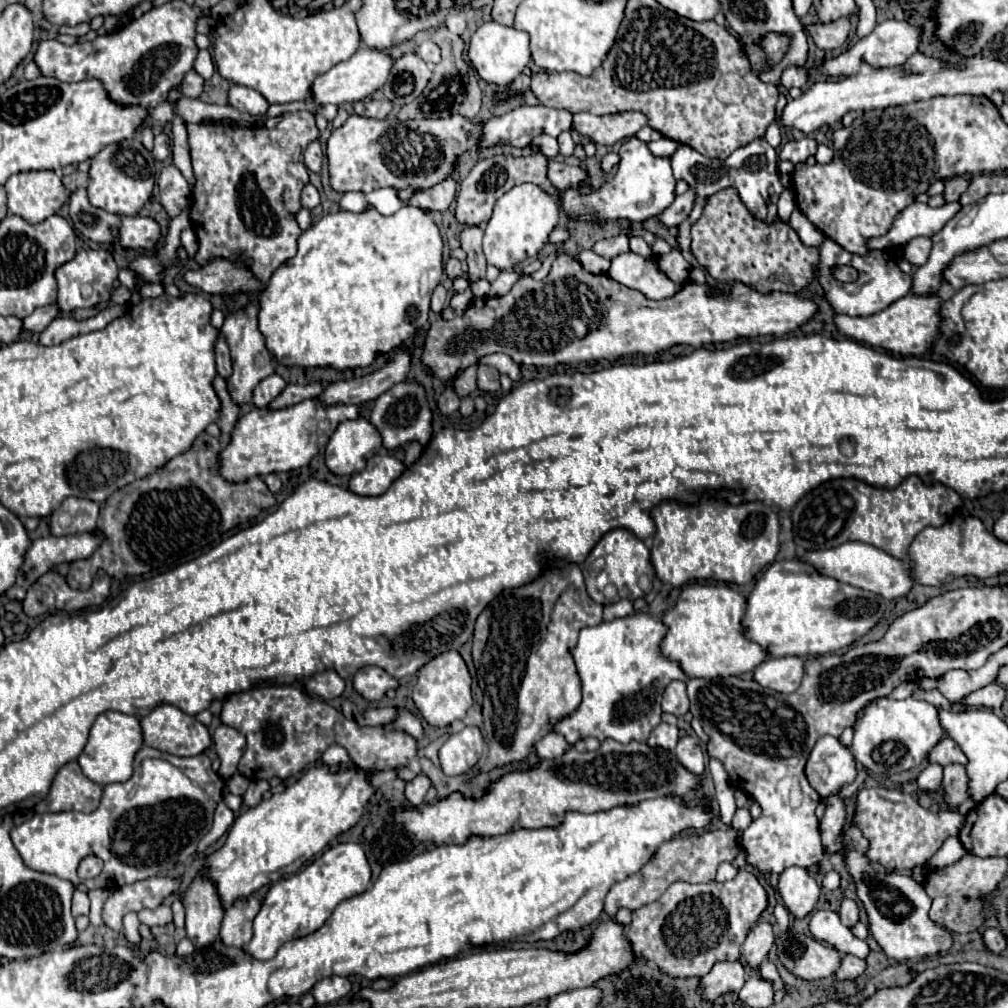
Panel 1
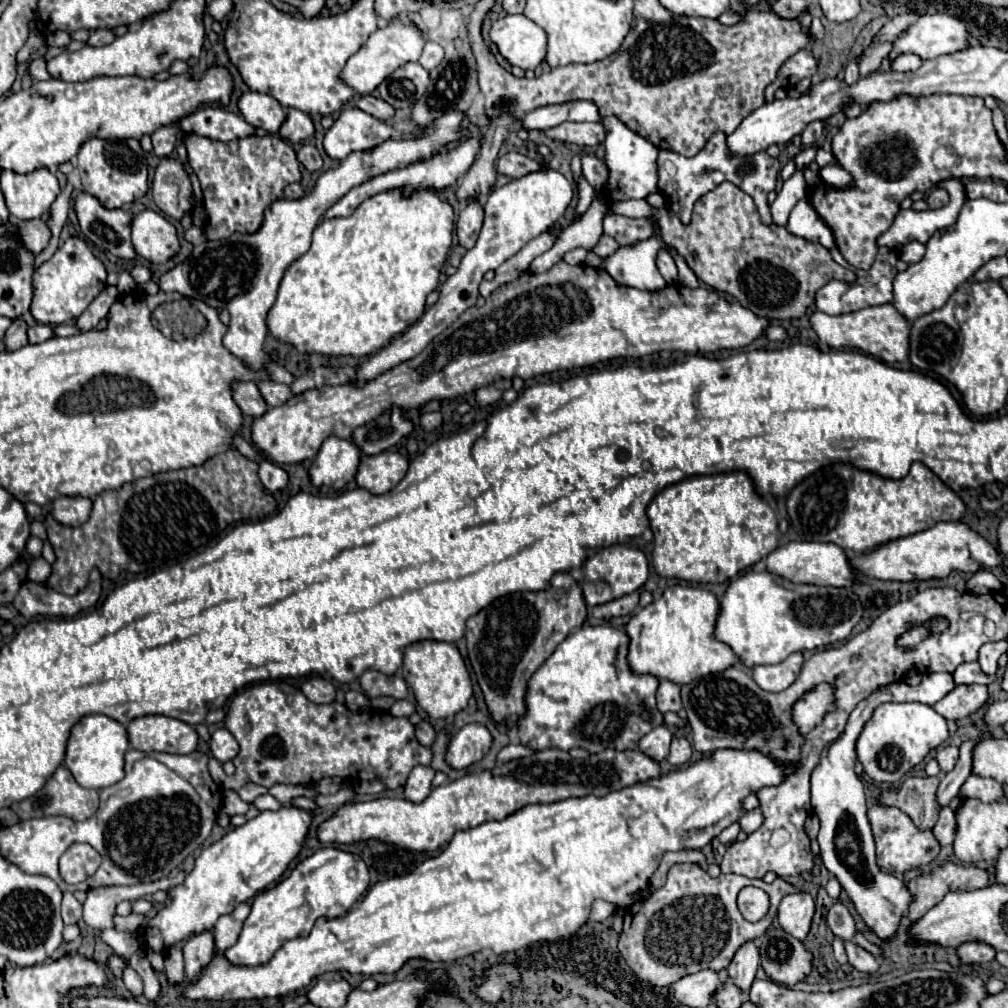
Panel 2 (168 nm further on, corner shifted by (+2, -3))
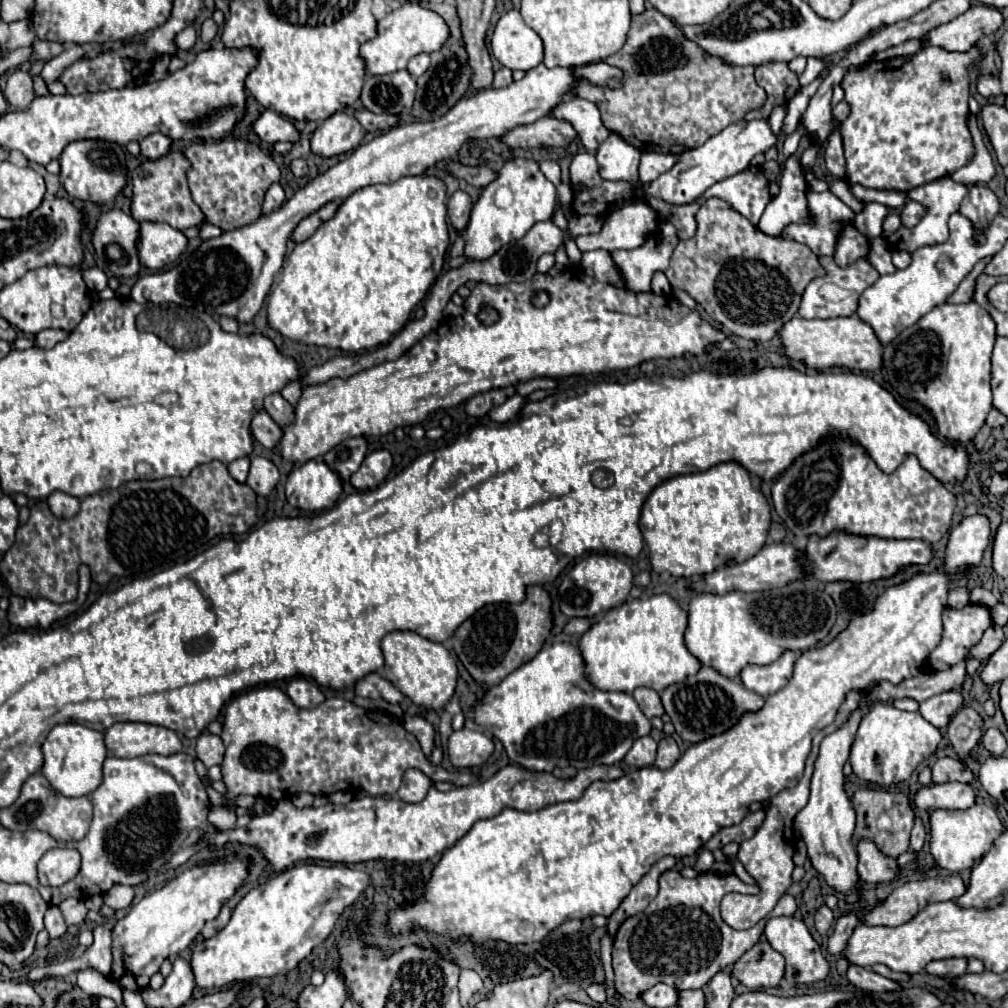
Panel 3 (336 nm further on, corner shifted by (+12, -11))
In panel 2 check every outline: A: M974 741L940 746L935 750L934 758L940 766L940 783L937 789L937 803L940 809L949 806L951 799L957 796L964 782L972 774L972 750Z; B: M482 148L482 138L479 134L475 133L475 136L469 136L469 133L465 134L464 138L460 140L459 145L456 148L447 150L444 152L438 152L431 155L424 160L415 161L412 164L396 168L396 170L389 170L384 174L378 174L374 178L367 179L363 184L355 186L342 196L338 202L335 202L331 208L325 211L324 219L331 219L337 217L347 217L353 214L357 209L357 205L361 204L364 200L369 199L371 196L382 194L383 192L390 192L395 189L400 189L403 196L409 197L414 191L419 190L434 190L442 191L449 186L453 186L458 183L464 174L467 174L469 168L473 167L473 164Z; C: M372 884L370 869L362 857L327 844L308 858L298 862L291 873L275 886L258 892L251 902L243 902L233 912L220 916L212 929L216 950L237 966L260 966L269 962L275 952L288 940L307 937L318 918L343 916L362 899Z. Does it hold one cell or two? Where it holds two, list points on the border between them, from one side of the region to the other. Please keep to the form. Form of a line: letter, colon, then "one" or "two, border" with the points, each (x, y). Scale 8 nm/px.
A: two, border (959, 744), (958, 760), (951, 769), (941, 774)
B: one
C: two, border (251, 902), (250, 912), (242, 924), (238, 938), (231, 947), (228, 947), (223, 952)

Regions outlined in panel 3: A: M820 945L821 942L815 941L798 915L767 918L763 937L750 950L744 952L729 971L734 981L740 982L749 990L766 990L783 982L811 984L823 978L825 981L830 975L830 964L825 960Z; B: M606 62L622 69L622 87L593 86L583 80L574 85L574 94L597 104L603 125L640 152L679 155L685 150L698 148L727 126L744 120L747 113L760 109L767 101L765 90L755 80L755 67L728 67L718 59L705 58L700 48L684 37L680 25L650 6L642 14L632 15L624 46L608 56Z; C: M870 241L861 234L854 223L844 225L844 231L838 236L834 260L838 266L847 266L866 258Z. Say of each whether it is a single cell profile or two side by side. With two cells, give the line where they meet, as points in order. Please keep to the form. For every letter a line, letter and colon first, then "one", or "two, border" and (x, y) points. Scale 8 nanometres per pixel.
A: two, border (763, 935), (768, 943), (784, 959), (783, 981)
B: one
C: one

